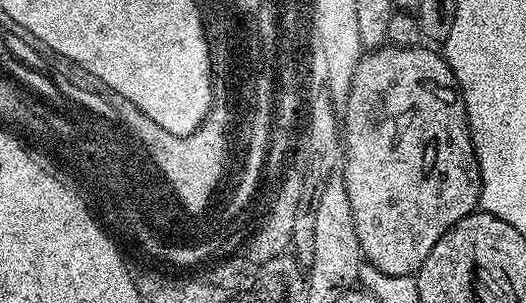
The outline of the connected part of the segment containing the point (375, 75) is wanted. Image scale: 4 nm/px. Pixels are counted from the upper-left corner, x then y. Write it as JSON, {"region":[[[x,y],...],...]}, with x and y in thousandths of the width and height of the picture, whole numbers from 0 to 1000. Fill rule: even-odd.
{"region":[[[734,142],[721,162],[696,172],[675,221],[675,248],[667,261],[663,310],[658,314],[652,350],[652,370],[656,370],[654,502],[662,528],[660,657],[667,677],[675,776],[683,795],[688,851],[736,908],[791,904],[793,891],[800,884],[804,855],[812,855],[812,842],[819,842],[819,815],[827,815],[827,802],[835,802],[838,779],[865,736],[873,736],[873,723],[901,700],[914,673],[914,554],[907,535],[899,449],[892,439],[892,386],[884,376],[884,333],[876,323],[876,294],[844,185],[837,172],[821,175],[819,165],[808,158]]]}

